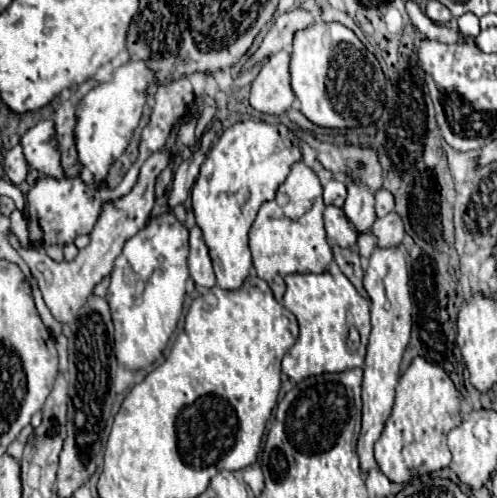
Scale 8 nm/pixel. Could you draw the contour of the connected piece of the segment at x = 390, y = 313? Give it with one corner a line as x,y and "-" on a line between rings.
399,247
389,249
375,249
369,267
363,277
363,287
371,299
371,337
367,345
367,359
365,359
365,373
363,373
363,427
357,443
357,453
361,459
361,469
369,471
375,469
377,463
373,459
373,445
379,439
385,421
393,409
395,385
399,379
399,365
403,351
411,337
411,293
409,293
409,271
405,253

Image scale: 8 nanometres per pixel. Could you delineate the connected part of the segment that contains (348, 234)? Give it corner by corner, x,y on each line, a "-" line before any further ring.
327,205
323,219
325,219
327,237
333,243
337,243
339,247
357,247
357,231
339,207

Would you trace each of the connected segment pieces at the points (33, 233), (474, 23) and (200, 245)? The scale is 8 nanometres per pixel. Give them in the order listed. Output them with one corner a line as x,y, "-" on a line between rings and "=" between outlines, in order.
127,61
115,69
113,79
107,83
99,83
93,87
77,105
77,123
75,123
75,147
77,161
81,171
77,177
53,179
47,175
39,175
35,185
27,193
27,227
29,227
29,243
33,249
47,249
51,245
65,247
75,241
77,235
91,233
101,213
101,205
113,199
111,189
105,185
105,177
113,163
125,153
133,131
139,125
145,101
147,87
157,83
157,87
165,87
157,81
155,71
147,67
145,61
=
461,15
459,17
459,31
467,37
477,37
481,33
479,17
477,15
=
197,225
191,229
189,271
197,287
209,289
215,285
215,273
213,273
213,263
209,259
209,249
205,247
205,241
201,239
201,229

